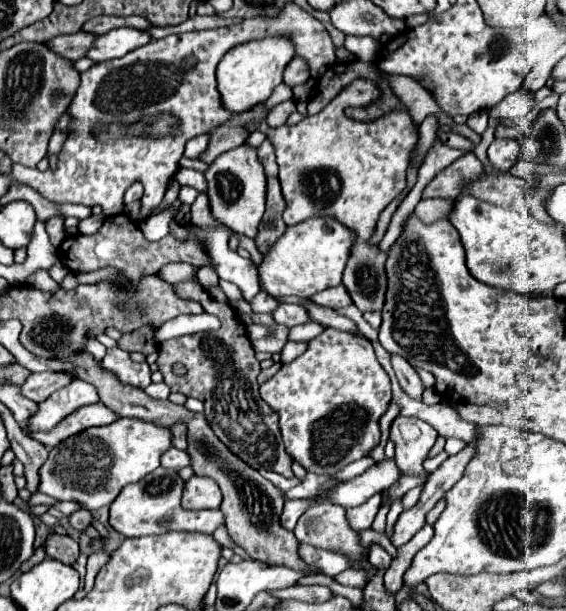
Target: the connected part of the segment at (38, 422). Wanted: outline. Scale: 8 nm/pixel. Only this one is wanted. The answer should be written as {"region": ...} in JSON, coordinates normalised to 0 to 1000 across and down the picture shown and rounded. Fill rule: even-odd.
{"region":[[[133,620],[129,627],[97,640],[87,653],[69,660],[65,676],[58,676],[58,682],[51,682],[41,709],[48,715],[55,715],[58,709],[69,709],[69,705],[90,705],[94,696],[101,696],[101,689],[111,689],[115,682],[122,682],[122,676],[136,673],[140,666],[171,660],[171,656],[175,656],[171,637],[164,637],[164,630],[157,630],[154,624]]]}

